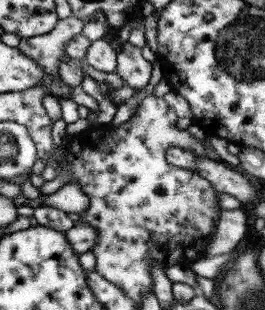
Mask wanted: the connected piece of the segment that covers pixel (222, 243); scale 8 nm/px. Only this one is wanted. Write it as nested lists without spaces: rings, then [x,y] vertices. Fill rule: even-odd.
[[[239,209],[221,210],[217,229],[211,238],[204,257],[215,257],[231,251],[247,230],[247,217]]]

